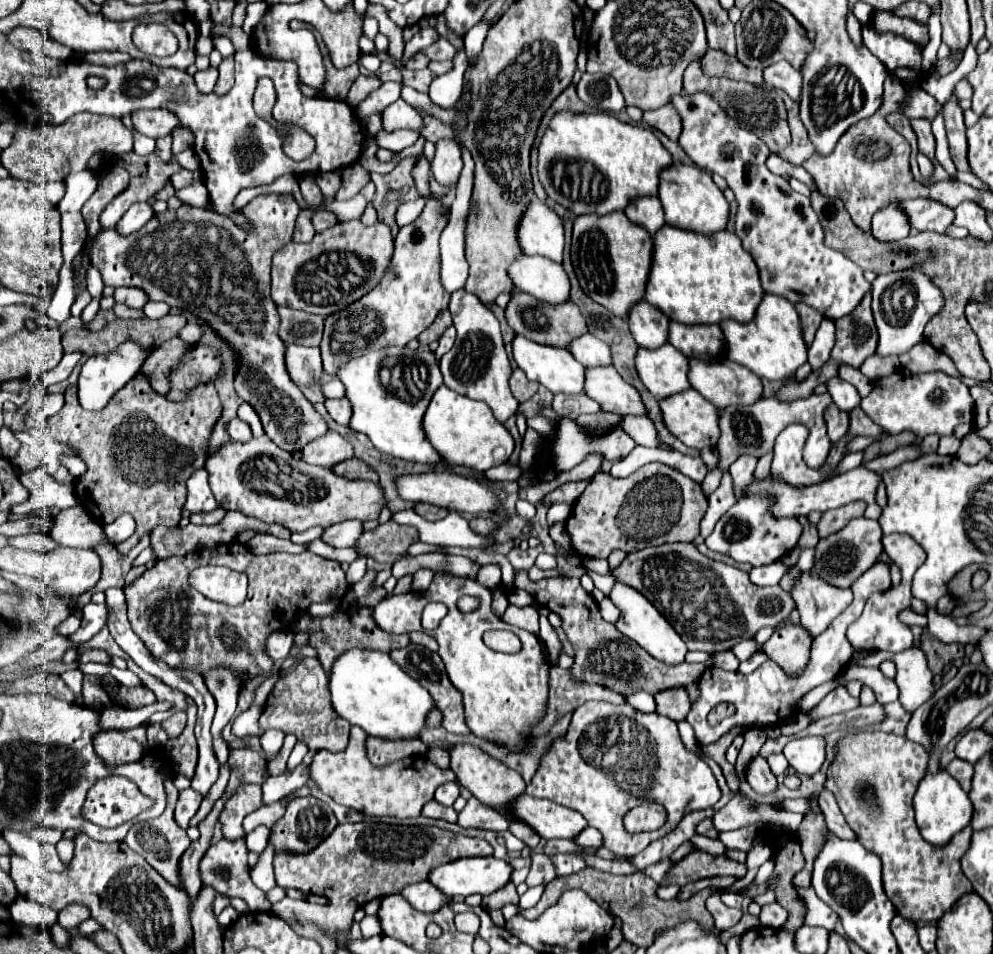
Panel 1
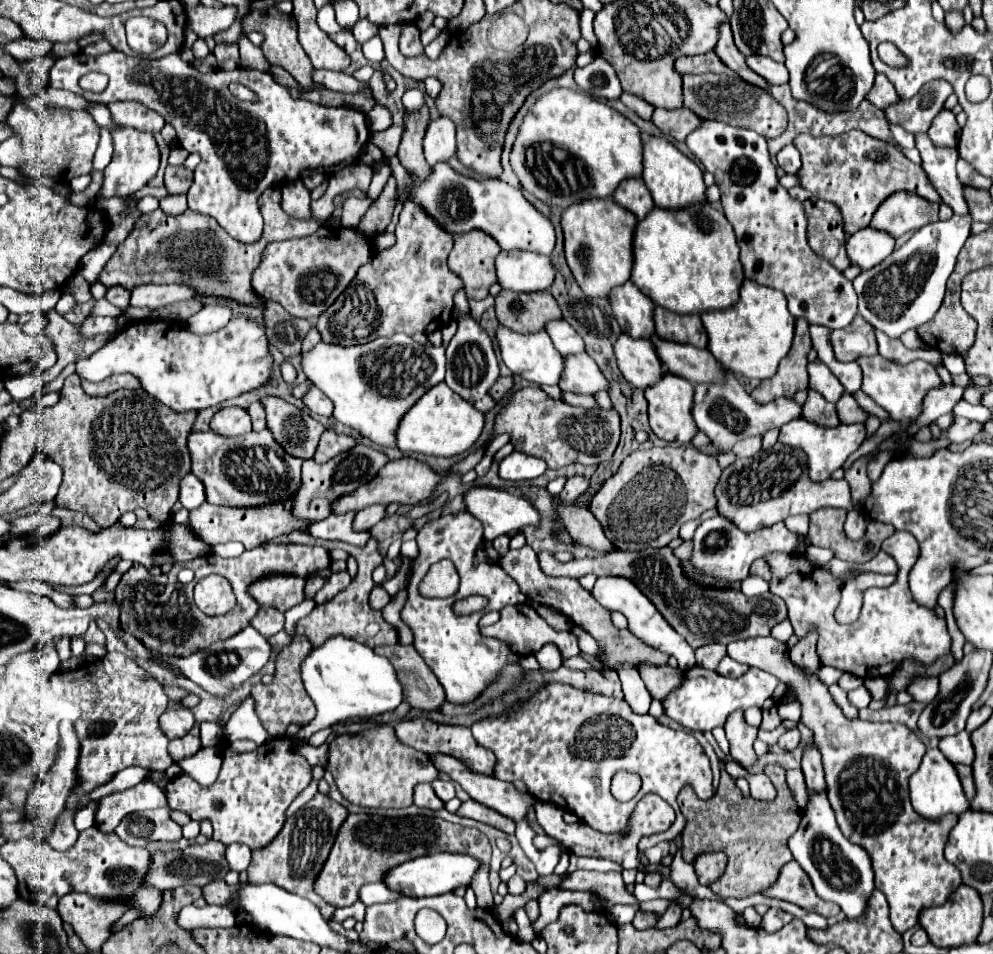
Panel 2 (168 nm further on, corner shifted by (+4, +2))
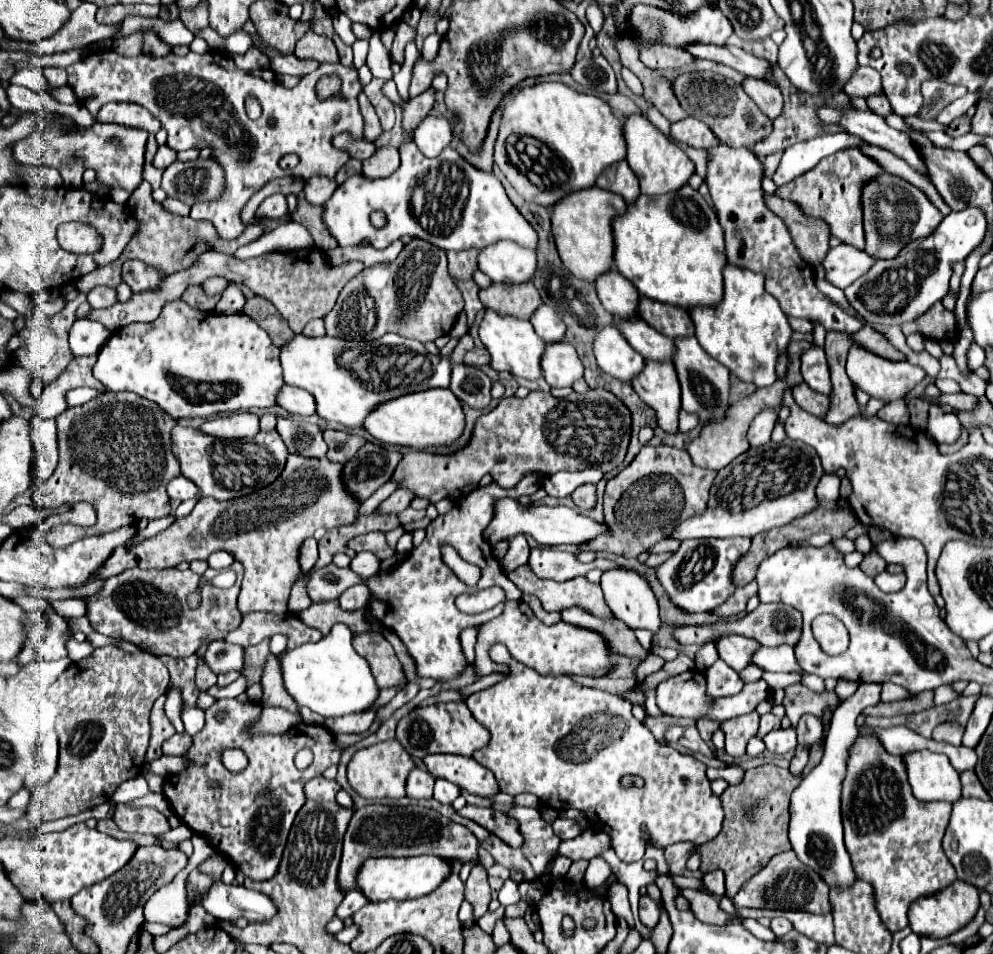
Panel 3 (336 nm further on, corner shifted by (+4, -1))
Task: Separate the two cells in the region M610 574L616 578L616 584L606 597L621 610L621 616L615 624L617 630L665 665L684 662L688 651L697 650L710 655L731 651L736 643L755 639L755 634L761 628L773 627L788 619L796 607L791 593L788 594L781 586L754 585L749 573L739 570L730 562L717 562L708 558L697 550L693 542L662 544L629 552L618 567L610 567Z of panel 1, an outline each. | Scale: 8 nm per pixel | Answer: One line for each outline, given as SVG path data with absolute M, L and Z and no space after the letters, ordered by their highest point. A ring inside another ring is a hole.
M693 542L662 544L629 552L618 567L610 567L610 574L616 578L616 582L632 586L632 589L644 595L678 632L688 651L697 650L708 652L710 655L715 652L731 651L736 643L755 639L755 634L761 628L773 627L788 619L796 607L791 593L788 594L781 586L754 585L749 573L739 570L730 562L717 562L708 558L697 550Z
M616 582L610 590L610 594L606 597L610 598L614 606L621 610L621 616L615 625L617 630L624 634L624 637L636 642L638 646L648 652L648 655L656 658L656 661L664 662L665 665L675 665L684 662L684 657L688 652L684 640L644 595L640 594L638 590L632 589L632 586Z

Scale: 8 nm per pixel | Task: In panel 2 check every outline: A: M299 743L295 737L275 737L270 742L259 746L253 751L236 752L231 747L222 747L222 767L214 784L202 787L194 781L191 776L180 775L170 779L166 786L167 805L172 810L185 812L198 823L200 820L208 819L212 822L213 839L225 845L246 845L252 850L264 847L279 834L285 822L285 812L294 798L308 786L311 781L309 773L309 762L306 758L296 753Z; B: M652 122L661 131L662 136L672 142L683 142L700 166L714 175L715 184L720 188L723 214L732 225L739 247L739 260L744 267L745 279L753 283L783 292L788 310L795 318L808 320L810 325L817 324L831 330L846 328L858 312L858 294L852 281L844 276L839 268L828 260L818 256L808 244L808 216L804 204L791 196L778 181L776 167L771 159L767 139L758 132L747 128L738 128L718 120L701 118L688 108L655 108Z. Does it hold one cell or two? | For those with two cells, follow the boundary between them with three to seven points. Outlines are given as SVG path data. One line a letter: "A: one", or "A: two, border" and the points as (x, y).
A: one
B: two, border (701, 119), (685, 136), (685, 140)

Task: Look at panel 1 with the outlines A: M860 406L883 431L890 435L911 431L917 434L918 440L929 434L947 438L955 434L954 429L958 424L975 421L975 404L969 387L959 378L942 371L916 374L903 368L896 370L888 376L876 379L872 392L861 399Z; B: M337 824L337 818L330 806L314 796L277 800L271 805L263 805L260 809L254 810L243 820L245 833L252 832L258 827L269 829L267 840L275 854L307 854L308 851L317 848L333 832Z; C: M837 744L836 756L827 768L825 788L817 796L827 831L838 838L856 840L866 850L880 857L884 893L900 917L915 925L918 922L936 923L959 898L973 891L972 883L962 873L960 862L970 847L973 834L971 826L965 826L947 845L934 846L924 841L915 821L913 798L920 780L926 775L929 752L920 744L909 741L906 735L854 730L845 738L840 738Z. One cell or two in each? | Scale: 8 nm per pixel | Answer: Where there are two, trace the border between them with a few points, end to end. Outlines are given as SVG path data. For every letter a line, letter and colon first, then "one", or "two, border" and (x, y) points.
A: one
B: two, border (293, 800), (286, 807), (282, 817), (269, 829)
C: two, border (825, 787), (835, 797), (837, 806), (856, 839)

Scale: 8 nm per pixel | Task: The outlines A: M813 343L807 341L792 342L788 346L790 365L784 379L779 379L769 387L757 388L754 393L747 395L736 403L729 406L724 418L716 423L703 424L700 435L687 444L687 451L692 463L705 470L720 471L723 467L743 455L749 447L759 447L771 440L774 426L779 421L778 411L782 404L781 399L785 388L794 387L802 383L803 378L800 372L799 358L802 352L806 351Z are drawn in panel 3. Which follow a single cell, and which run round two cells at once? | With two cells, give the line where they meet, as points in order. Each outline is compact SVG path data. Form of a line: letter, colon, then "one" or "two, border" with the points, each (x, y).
A: two, border (779, 409), (765, 407), (752, 419), (746, 432), (750, 445)

